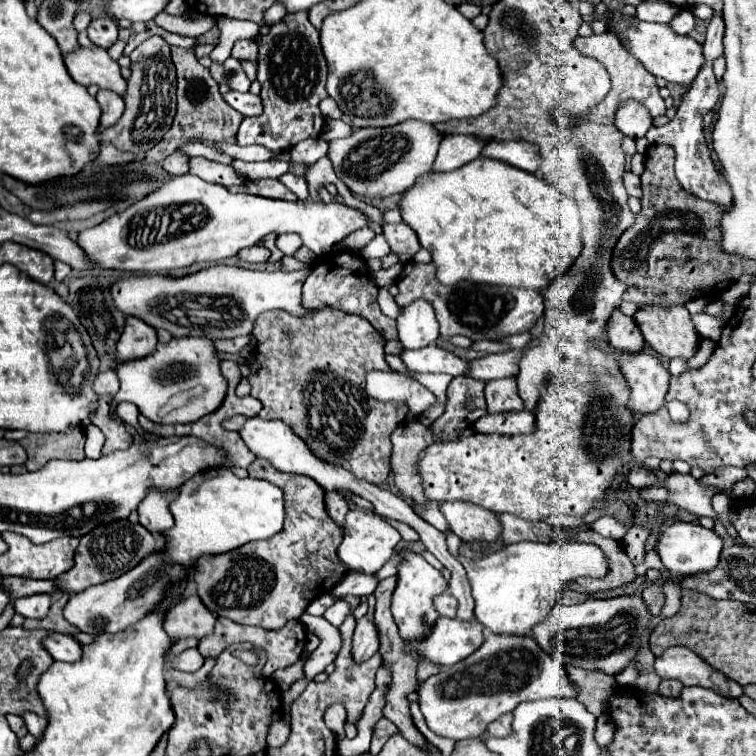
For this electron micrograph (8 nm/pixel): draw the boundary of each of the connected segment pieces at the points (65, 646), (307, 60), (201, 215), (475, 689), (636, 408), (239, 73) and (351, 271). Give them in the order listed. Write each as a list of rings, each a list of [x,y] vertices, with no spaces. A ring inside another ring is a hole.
[[[51,632],[49,638],[45,638],[45,648],[49,650],[49,654],[53,654],[55,660],[63,662],[77,662],[83,656],[83,646],[73,636],[57,632]]]
[[[289,14],[279,24],[273,24],[267,36],[257,36],[259,64],[257,80],[261,82],[263,114],[257,118],[245,118],[237,132],[237,144],[261,144],[273,154],[287,152],[305,138],[321,136],[325,118],[319,110],[319,102],[327,98],[325,80],[327,64],[321,50],[311,48],[311,44],[299,44],[299,36],[309,36],[311,24],[307,14]]]
[[[183,174],[171,178],[167,184],[163,184],[159,190],[149,194],[147,198],[135,202],[125,212],[115,214],[107,218],[105,222],[87,228],[79,234],[79,246],[85,250],[85,254],[101,268],[111,270],[125,270],[125,272],[169,272],[177,268],[191,266],[195,262],[217,262],[235,256],[241,248],[253,246],[257,240],[261,240],[265,234],[299,234],[303,244],[311,248],[315,254],[323,256],[331,252],[331,246],[341,242],[347,234],[353,230],[359,230],[369,224],[369,216],[359,210],[345,204],[339,204],[337,200],[325,204],[319,200],[273,200],[263,196],[251,196],[251,194],[233,194],[225,186],[205,182],[193,174]]]
[[[489,634],[479,650],[451,668],[443,668],[417,688],[419,706],[429,730],[437,736],[451,740],[477,738],[485,732],[487,724],[499,716],[511,712],[519,702],[537,698],[575,698],[575,686],[567,678],[563,664],[553,660],[545,650],[537,646],[533,638],[509,638]],[[459,672],[459,686],[463,686],[461,698],[447,698],[443,682]]]
[[[609,348],[615,354],[619,370],[625,374],[631,386],[629,408],[637,414],[649,414],[665,406],[665,392],[669,388],[671,374],[663,366],[657,354],[623,354]]]
[[[227,58],[223,64],[211,64],[211,76],[219,82],[219,84],[227,84],[231,90],[237,92],[247,92],[251,86],[251,80],[247,78],[247,74],[243,72],[239,60],[235,58]]]
[[[337,252],[335,256],[327,256],[327,258],[319,258],[315,262],[315,266],[311,268],[311,274],[307,276],[305,284],[303,284],[303,306],[309,308],[321,308],[321,306],[333,306],[337,310],[349,312],[349,314],[359,314],[363,318],[367,318],[387,340],[393,338],[397,340],[397,324],[395,320],[387,318],[377,304],[377,286],[367,270],[367,264],[361,256],[357,256],[355,252]]]

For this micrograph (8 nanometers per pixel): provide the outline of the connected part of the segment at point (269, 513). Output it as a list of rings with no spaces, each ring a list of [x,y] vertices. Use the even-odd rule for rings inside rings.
[[[227,468],[205,470],[187,480],[175,502],[171,502],[171,514],[175,526],[165,532],[165,560],[193,566],[203,554],[221,554],[233,550],[251,540],[271,538],[281,532],[285,518],[283,490],[267,480],[237,478]],[[219,504],[219,506],[207,506]],[[213,508],[213,510],[211,510]]]

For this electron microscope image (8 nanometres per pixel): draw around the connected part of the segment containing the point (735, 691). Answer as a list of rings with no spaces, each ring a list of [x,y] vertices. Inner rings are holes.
[[[685,646],[669,648],[665,654],[655,658],[655,672],[661,678],[677,678],[685,686],[701,686],[711,688],[721,696],[739,698],[743,694],[741,686],[727,676],[723,676],[719,670],[703,662],[703,658],[697,658],[693,650],[687,650]]]

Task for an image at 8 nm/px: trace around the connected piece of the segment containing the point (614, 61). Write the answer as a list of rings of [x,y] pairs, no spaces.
[[[605,32],[601,36],[589,36],[589,38],[575,38],[575,48],[583,54],[583,56],[589,56],[589,58],[595,58],[597,62],[603,64],[603,68],[607,70],[609,78],[611,78],[611,90],[609,94],[589,112],[589,120],[597,122],[597,124],[613,124],[615,122],[615,112],[617,108],[627,102],[627,100],[635,100],[639,104],[643,104],[651,118],[657,118],[657,116],[663,116],[665,114],[665,102],[663,98],[659,96],[659,86],[655,82],[655,76],[651,76],[637,60],[629,58],[629,54],[625,54],[623,46],[619,44],[619,40],[611,34],[611,32]]]

